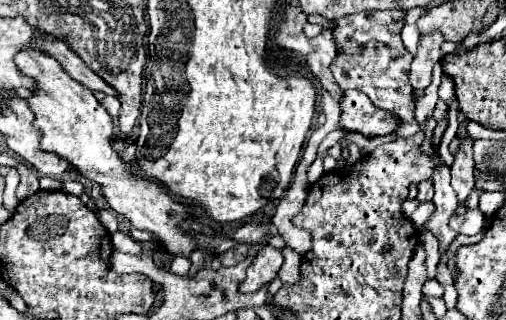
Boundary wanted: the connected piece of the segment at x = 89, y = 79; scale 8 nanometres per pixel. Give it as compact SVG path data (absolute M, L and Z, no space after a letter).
M36 41L36 45L44 51L48 51L64 67L64 71L72 79L76 79L78 83L86 85L92 91L102 91L106 95L116 95L116 91L110 85L106 85L100 77L96 77L96 73L92 69L88 69L88 65L84 65L84 61L76 53L72 53L62 41Z

